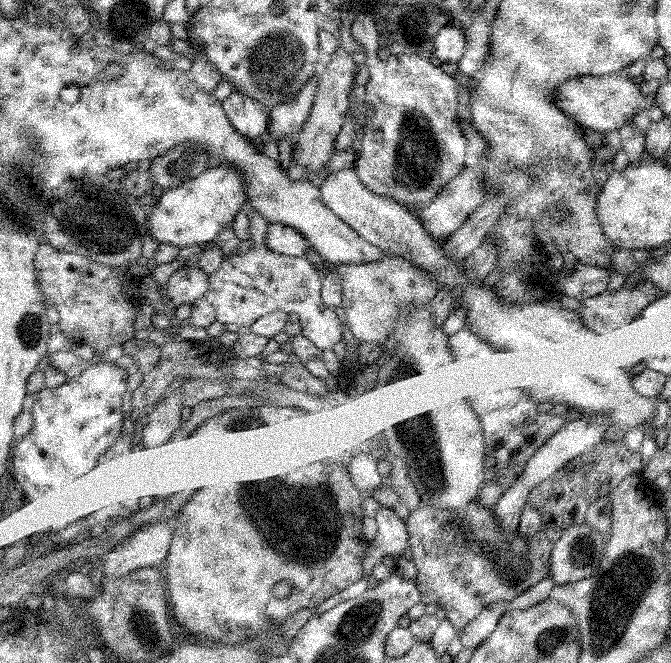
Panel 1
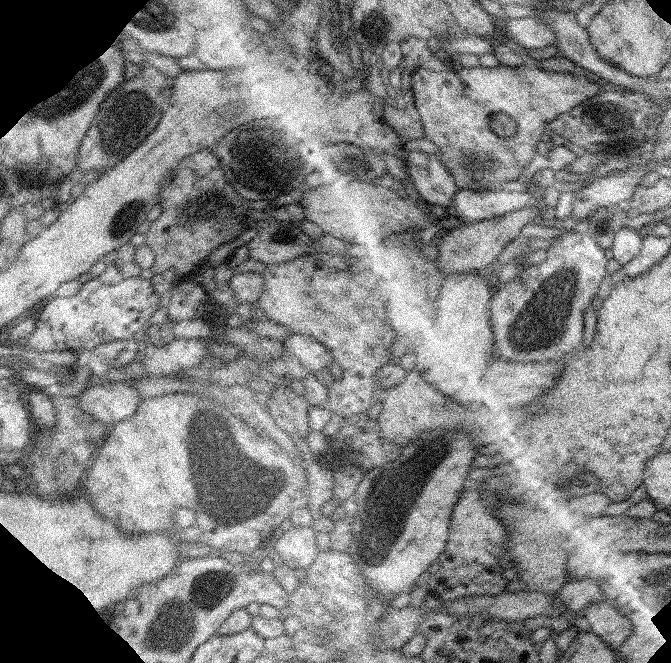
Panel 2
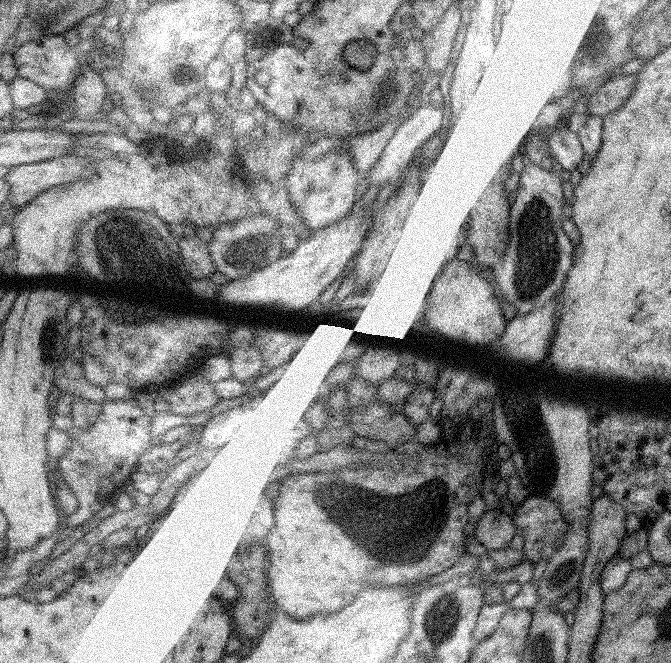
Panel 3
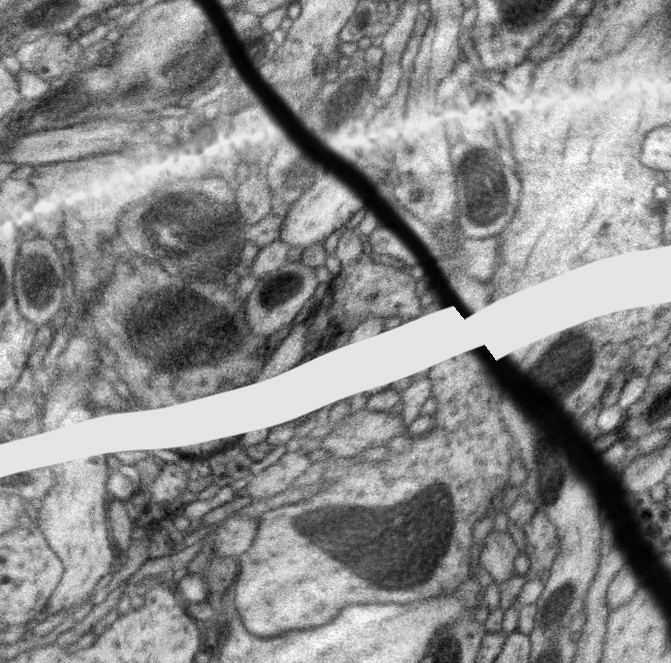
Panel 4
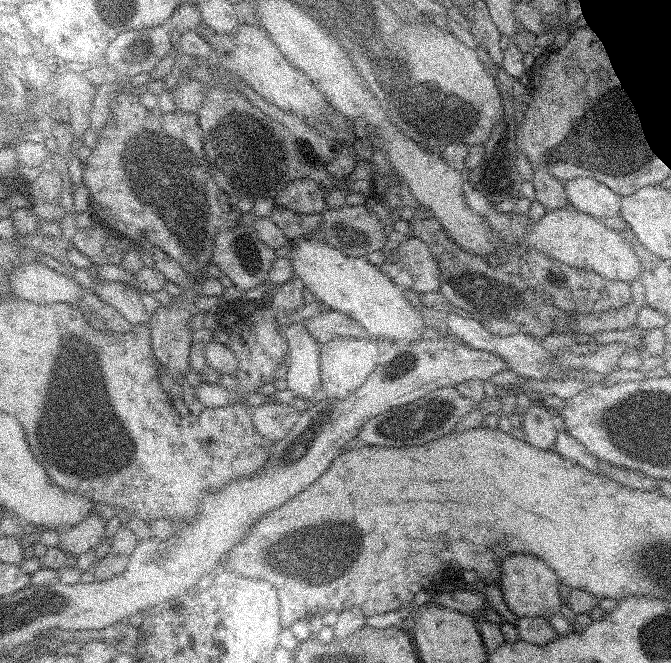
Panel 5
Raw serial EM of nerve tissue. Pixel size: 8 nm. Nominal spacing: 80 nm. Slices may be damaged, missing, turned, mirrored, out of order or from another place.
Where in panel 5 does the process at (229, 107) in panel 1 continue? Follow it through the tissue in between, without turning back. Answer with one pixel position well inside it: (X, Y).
(416, 271)

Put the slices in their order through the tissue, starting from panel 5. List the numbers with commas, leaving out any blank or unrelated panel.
5, 4, 3, 2, 1

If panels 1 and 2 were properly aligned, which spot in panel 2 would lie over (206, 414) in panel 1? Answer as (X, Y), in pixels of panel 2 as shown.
(191, 388)

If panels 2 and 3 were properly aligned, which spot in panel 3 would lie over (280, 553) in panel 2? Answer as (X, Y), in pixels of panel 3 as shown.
(482, 540)

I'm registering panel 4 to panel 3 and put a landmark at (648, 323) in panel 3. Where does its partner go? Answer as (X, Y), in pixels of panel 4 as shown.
(616, 238)

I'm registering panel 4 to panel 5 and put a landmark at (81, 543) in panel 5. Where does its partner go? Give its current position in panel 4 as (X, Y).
(508, 570)

